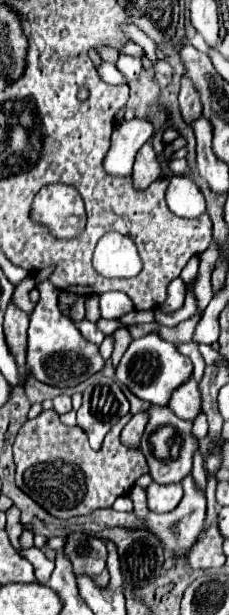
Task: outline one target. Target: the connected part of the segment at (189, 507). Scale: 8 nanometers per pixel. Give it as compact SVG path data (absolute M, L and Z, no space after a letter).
M191 475L185 477L185 479L181 481L181 485L183 485L183 489L185 489L185 495L183 495L181 503L177 505L175 511L169 511L169 513L163 513L163 515L149 511L149 507L147 507L147 503L145 503L145 491L143 491L139 485L135 485L135 487L129 491L129 497L131 497L131 501L133 501L133 513L137 513L137 517L141 517L141 521L145 521L147 527L149 527L153 533L157 533L157 537L161 537L161 541L165 543L165 547L167 547L171 553L177 553L177 555L179 555L179 553L185 553L185 555L187 555L187 551L193 547L193 541L197 541L197 537L201 535L201 531L203 531L203 527L205 527L205 495L195 487L195 481L193 481Z

